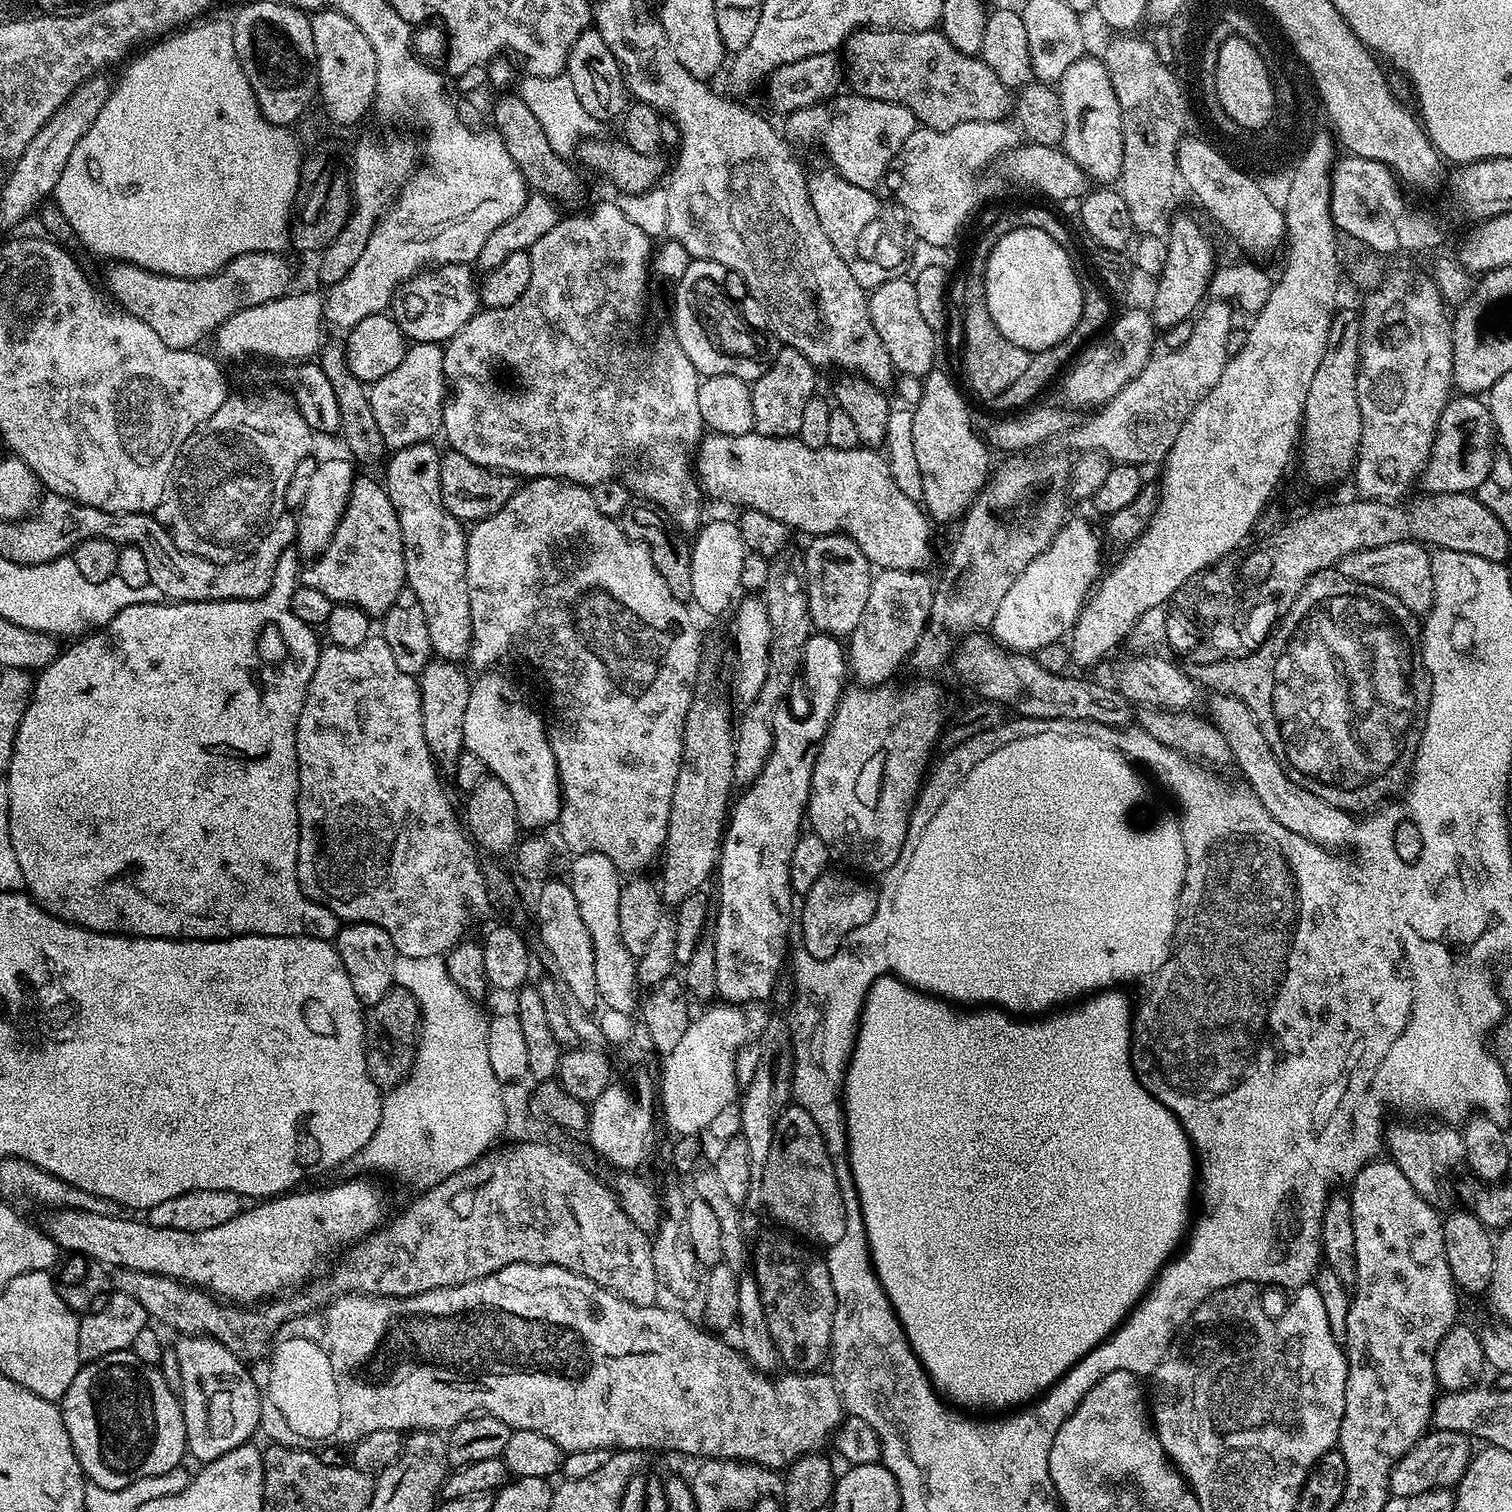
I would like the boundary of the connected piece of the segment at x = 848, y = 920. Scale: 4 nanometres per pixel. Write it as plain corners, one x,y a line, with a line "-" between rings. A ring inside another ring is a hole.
820,876
808,892
803,893
804,909
798,912
798,932
804,935
802,946
816,958
826,959
840,949
852,932
863,929
870,918
874,918
874,910
878,908
877,889
852,876

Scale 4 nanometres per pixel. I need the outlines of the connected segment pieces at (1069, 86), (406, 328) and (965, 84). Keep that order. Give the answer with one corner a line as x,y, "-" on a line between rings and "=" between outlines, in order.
1085,54
1080,60
1071,63
1058,81
1058,91
1064,115
1062,151
1088,175
1089,181
1100,186
1119,181
1122,170
1122,110
1118,106
1118,98
1115,97
1103,59
1096,57
1095,60
1091,54
=
442,264
431,270
417,272
411,280
404,281
397,288
396,295
392,297
390,312
409,341
443,345
454,334
458,334
458,330
462,330
466,322
470,322
472,315
481,307
478,280
477,277
472,277
471,271
473,269
466,264
=
862,28
852,33
842,45
842,64
846,69
846,84
857,96
885,100
906,106
916,115
923,127
950,130
962,122
994,122
1003,120
1013,111
1014,100
1010,90
998,82
998,74
986,66
979,55
967,56
954,47
940,30
927,28
907,32
904,28

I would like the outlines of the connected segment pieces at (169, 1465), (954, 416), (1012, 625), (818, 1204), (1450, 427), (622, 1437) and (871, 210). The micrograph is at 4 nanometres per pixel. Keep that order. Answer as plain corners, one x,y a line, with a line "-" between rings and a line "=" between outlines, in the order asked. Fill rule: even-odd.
130,1350
111,1352
97,1360
81,1363
78,1374
74,1374
74,1382
70,1382
70,1390
66,1390
66,1394
58,1402
58,1407
64,1419
66,1434
70,1434
70,1442
74,1446
74,1454
82,1466
85,1477
87,1477
91,1483
97,1484
98,1486
106,1486
110,1490
118,1490
122,1486
130,1486
130,1482
138,1482
138,1478
150,1478
158,1474
166,1474
170,1470
181,1467
183,1460
180,1459
182,1459
183,1456
185,1458
188,1452
186,1426
184,1425
181,1401
178,1399
178,1396
171,1393
169,1387
166,1386
165,1379
160,1373
159,1367
144,1364
=
933,367
927,376
923,377
920,388
920,401
912,408
914,424
915,457
918,458
919,469
922,472
922,507
933,521
952,520
963,517
971,507
980,489
985,487
988,476
989,445
985,437
972,425
972,416
968,413
968,404
960,393
960,388
940,369
=
1069,519
1060,527
1050,546
1046,546
1046,550
1042,550
1042,554
1038,554
1038,558
1034,558
1034,562
1030,562
1022,574
1018,574
1014,586
1006,590
1002,603
998,605
998,614
994,614
990,625
996,643
1003,644
1013,652
1034,654
1042,646
1063,641
1076,625
1078,614
1084,609
1084,601
1097,583
1101,570
1099,534
1086,521
=
788,1106
778,1118
773,1145
770,1146
769,1162
762,1178
762,1192
763,1207
772,1211
786,1227
793,1228
788,1230
805,1241
817,1240
821,1246
827,1246
838,1242
838,1238
842,1238
846,1231
846,1210
842,1206
842,1194
838,1194
838,1178
834,1178
834,1166
830,1162
830,1154
826,1154
826,1142
822,1142
818,1125
806,1110
=
1456,394
1442,410
1436,427
1436,443
1424,464
1423,491
1428,494
1475,493
1490,472
1494,459
1494,429
1487,403
1476,394
=
507,1264
504,1268
498,1269
496,1272
491,1272
488,1276
478,1278
476,1281
468,1281
464,1285
454,1285
449,1288
440,1288
426,1290
425,1292
414,1294
408,1297
384,1297
384,1296
366,1296
363,1294
345,1294
332,1299
329,1304
325,1304
313,1311
297,1314
292,1319
287,1320
276,1333
275,1343
271,1345
270,1351
267,1353
266,1361
268,1360
268,1369
265,1370
264,1376
257,1375
256,1386
260,1391
261,1416
260,1425
262,1432
265,1432
269,1437
269,1441
277,1444
284,1444
288,1448
303,1448
305,1450
315,1449
317,1446
351,1446
356,1441
362,1439
366,1434
374,1434
378,1430
390,1430
391,1432
407,1433
409,1430
419,1430
422,1432
439,1432
447,1433
449,1428
454,1427
458,1422
462,1422
468,1416
483,1414
493,1416
502,1422
506,1422
506,1426
511,1429
521,1428
522,1430
537,1431
540,1436
545,1436
552,1443
556,1443
560,1451
564,1454
569,1452
581,1452
582,1450
598,1450
599,1448
607,1448
609,1450
645,1450
644,1448
666,1448
669,1453
680,1452
684,1456
691,1458
707,1458
710,1460
724,1461
745,1461
749,1464
758,1464
763,1468
773,1470
787,1469
789,1464
794,1463
799,1456
805,1456
808,1452
815,1452
823,1449
823,1444
833,1439
836,1435
837,1428
840,1427
841,1420
846,1415
846,1409
843,1400
840,1398
840,1392
836,1388
835,1379
831,1375
823,1376
823,1371
817,1370
814,1372
793,1372
785,1371
785,1376
777,1375
773,1378
771,1375
759,1372
752,1367
752,1363
747,1360
743,1352
732,1348
728,1344
723,1344
720,1341
719,1335
713,1334
711,1331
705,1330
703,1327
695,1328
686,1317
680,1312
675,1312
672,1308
660,1308
661,1306
649,1306
646,1304
631,1304
623,1300
621,1296
615,1296
613,1292
606,1288
599,1288
597,1284
590,1278
574,1274
570,1270
566,1270
562,1266
554,1266
553,1264
=
831,166
823,167
808,176
808,193
814,206
814,214
818,214
818,222
822,222
826,238
830,238
830,242
834,242
834,250
838,250
838,254
844,256
861,288
865,290
877,288
882,282
893,279
894,271
889,267
876,268
876,264
871,263
868,270
862,270
862,260
856,260
856,240
860,240
860,228
864,228
864,224
879,221
882,216
877,193
871,188
854,186
854,182
846,182
846,178
839,176
836,169

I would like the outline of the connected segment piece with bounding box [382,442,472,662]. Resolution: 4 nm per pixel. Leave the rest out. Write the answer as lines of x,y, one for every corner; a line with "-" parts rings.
425,442
395,449
383,465
382,483
388,491
390,506
394,506
394,514
398,514
398,526
402,530
406,586
418,594
418,602
422,602
422,614
426,614
426,630
430,630
433,653
456,662
467,657
472,645
470,590
466,586
468,537
465,525
454,518
454,514
446,510
446,502
442,502
442,452
434,445

